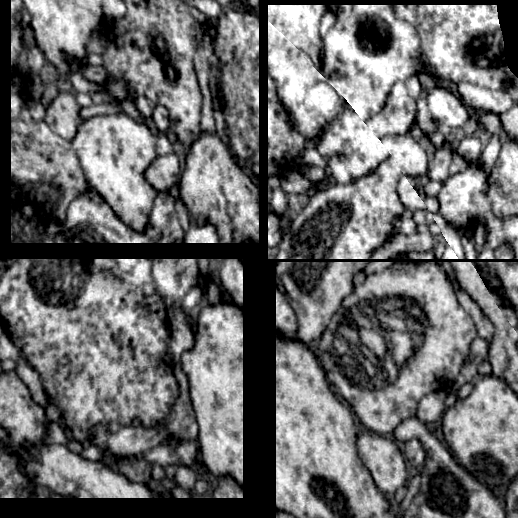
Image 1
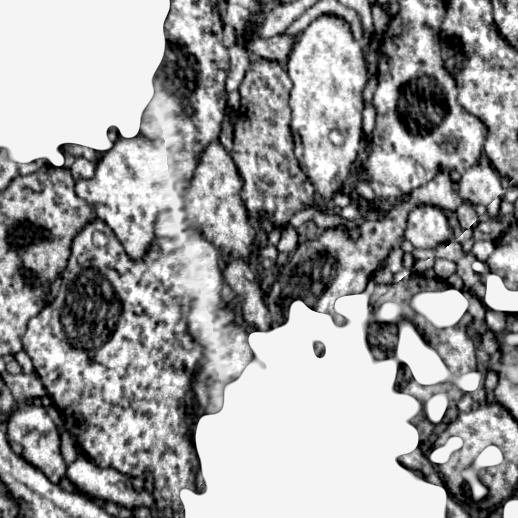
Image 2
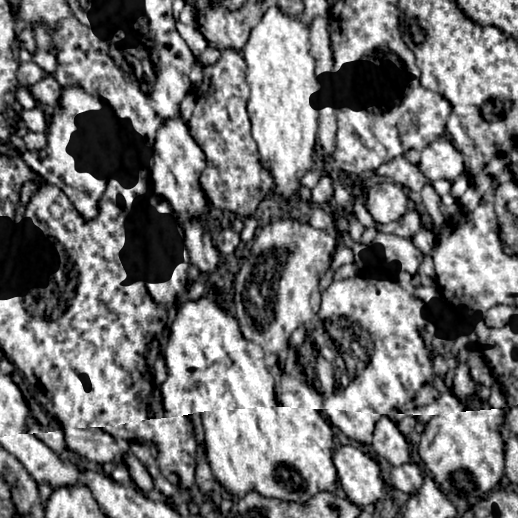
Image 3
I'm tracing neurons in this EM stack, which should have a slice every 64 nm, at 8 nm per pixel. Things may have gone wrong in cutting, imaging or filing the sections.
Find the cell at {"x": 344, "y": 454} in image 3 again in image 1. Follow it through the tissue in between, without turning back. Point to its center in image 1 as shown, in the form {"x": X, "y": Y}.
{"x": 382, "y": 457}

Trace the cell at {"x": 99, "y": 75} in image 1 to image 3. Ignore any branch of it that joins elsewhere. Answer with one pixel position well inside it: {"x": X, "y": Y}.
{"x": 49, "y": 92}

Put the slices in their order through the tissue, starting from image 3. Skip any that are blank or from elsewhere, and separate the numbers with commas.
3, 2, 1

